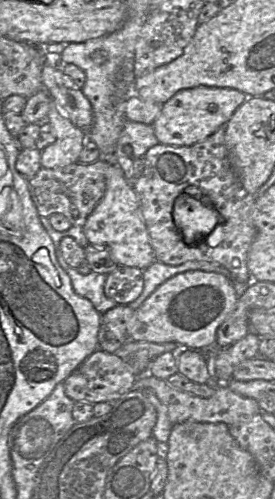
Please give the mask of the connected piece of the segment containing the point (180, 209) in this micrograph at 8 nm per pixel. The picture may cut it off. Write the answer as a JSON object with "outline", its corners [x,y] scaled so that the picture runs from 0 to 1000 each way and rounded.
{"outline":[[[713,373],[676,375],[633,401],[625,435],[673,487],[724,489],[807,437],[764,397]]]}

